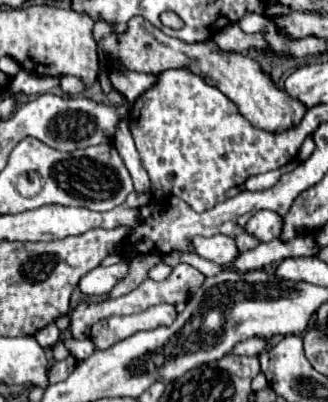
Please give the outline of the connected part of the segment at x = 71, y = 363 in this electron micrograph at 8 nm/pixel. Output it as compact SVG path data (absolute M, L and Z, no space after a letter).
M68 355L64 361L56 361L56 363L50 367L50 371L48 371L48 383L54 385L54 383L64 381L64 379L74 371L74 367L76 367L74 355Z

